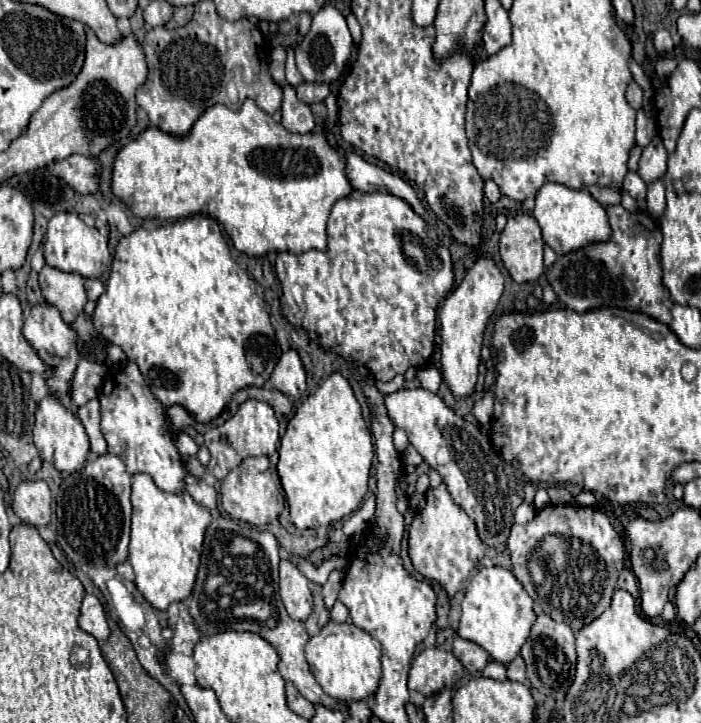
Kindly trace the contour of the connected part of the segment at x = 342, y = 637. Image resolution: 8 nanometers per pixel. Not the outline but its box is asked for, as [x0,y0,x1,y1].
[305,620,381,700]

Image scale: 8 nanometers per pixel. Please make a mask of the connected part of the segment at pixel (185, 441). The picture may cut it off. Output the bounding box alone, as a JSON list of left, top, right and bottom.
[177,432,199,458]

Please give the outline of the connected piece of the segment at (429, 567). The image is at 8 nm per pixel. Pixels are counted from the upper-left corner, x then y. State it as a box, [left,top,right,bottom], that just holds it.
[407,484,487,602]

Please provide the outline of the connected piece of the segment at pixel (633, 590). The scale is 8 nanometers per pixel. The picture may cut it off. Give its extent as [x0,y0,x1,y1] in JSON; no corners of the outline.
[619,570,639,596]

